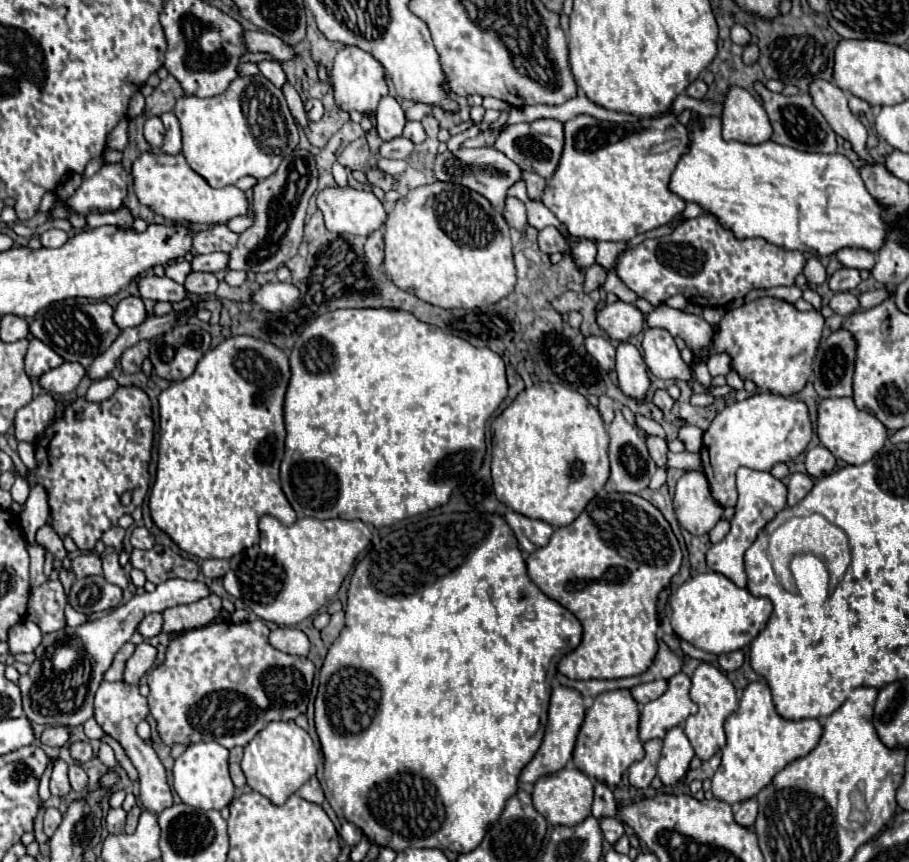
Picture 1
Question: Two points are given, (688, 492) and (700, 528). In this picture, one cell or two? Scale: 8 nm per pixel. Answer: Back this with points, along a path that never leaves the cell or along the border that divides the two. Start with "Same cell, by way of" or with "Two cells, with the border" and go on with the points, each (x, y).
Same cell, by way of (696, 510)

